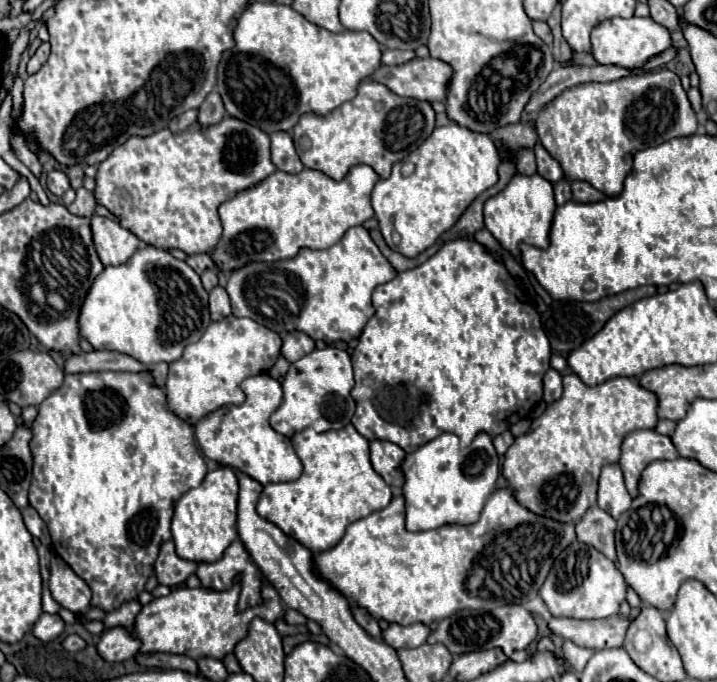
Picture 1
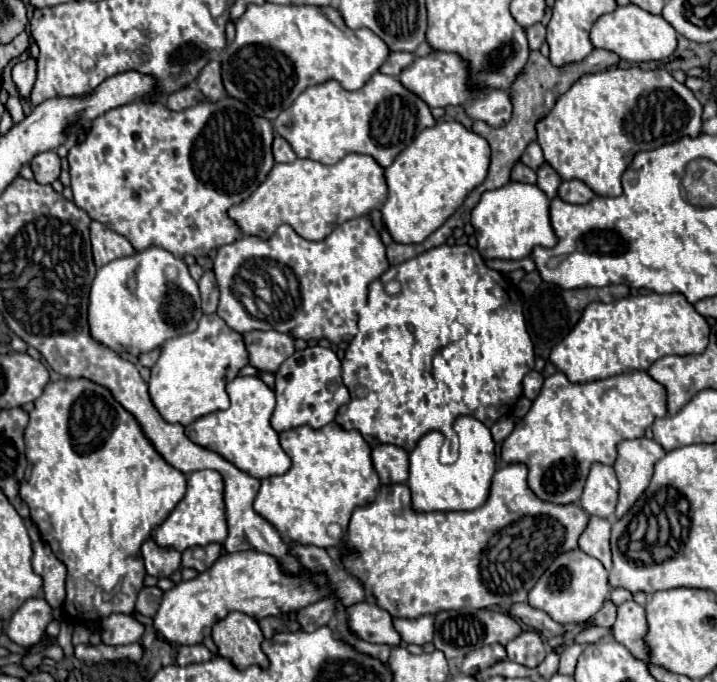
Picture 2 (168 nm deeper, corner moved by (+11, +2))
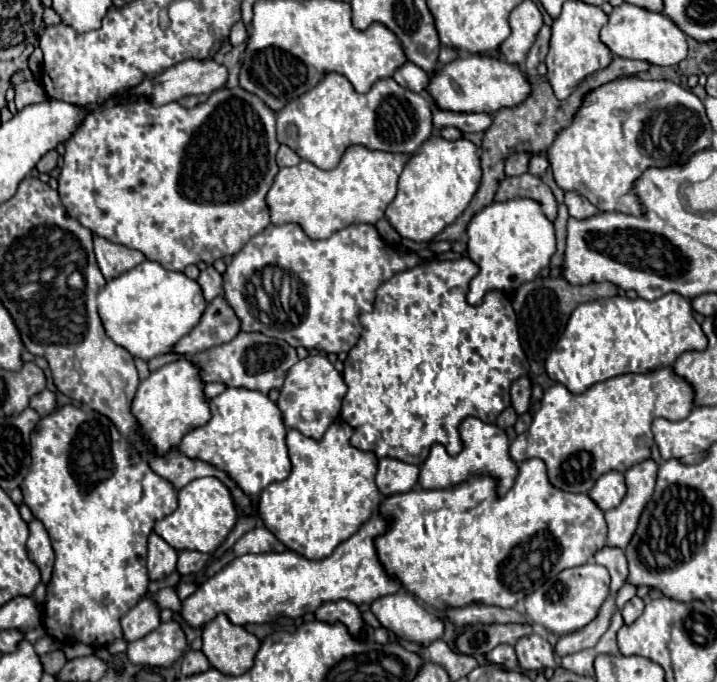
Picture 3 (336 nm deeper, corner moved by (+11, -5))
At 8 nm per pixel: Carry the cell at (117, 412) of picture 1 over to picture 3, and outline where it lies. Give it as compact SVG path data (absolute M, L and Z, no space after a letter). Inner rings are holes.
M64 404L40 418L30 446L32 464L21 485L24 504L44 524L56 552L54 572L46 592L46 632L58 642L82 642L92 648L106 646L110 640L122 638L120 618L148 592L148 536L156 520L176 510L178 492L148 466L110 418L88 406Z

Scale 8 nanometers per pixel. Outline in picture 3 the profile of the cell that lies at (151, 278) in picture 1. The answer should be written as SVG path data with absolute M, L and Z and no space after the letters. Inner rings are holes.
M142 262L136 268L128 270L106 282L106 286L98 294L98 314L108 338L112 338L118 346L128 350L134 358L150 360L158 354L166 354L182 336L186 336L202 318L206 308L206 300L196 280L190 280L182 272L164 270L158 262Z

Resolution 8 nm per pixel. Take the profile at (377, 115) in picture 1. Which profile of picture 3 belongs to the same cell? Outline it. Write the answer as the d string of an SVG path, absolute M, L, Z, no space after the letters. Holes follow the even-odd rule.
M326 74L318 86L314 86L300 98L288 102L288 106L284 106L284 110L280 110L280 114L276 114L276 118L278 118L278 124L276 124L278 142L290 146L302 160L308 160L322 170L336 168L342 154L350 146L356 146L356 144L364 146L368 150L382 150L382 152L392 152L392 154L412 154L434 132L430 102L422 94L416 94L416 92L396 84L392 78L378 80L368 94L356 94L352 84L344 76Z

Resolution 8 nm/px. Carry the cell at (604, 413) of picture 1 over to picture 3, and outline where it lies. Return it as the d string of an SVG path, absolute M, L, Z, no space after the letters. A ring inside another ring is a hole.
M658 368L650 374L622 374L610 380L598 382L590 386L582 394L572 394L566 386L554 384L550 386L540 402L540 410L532 416L532 424L526 434L516 436L510 444L510 458L514 462L524 462L528 458L544 460L548 468L548 480L554 488L572 492L572 494L588 494L600 474L610 470L626 472L626 468L650 458L650 446L654 444L650 422L656 418L666 420L684 420L692 410L692 390L682 378L676 378L670 368Z

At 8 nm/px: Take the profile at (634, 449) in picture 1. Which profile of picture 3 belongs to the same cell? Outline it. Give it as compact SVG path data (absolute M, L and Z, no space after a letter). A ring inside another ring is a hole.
M648 458L624 472L628 492L616 508L604 514L608 524L608 540L606 540L608 546L624 548L628 544L628 538L632 538L644 506L652 498L656 470L658 470L658 464L652 458Z

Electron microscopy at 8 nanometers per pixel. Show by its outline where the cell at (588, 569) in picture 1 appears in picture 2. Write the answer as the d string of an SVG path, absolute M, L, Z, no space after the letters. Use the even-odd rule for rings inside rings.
M574 549L554 559L554 563L544 571L544 575L528 593L528 603L534 609L548 613L560 625L584 623L594 613L598 613L608 591L608 571L604 569L604 565L596 557L586 555L582 549Z

